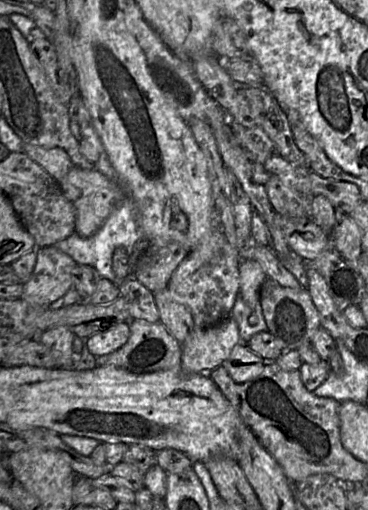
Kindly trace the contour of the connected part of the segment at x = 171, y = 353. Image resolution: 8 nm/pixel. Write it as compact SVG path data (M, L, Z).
M130 320L127 342L116 351L97 357L98 366L115 366L133 374L147 374L164 370L178 370L182 362L182 345L169 333L161 322Z

